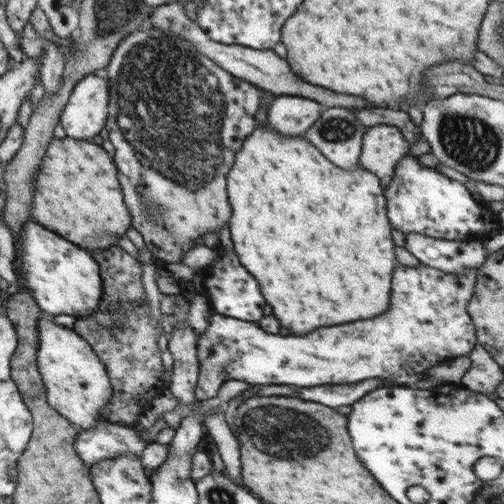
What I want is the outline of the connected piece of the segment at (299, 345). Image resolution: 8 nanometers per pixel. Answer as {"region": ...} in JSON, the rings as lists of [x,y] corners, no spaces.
{"region":[[[420,263],[415,267],[398,266],[392,278],[391,299],[382,316],[358,320],[352,324],[316,328],[304,336],[280,336],[266,332],[258,323],[238,320],[212,310],[208,326],[197,335],[199,375],[195,388],[198,401],[214,398],[228,380],[238,380],[255,385],[288,384],[296,388],[312,388],[322,384],[354,384],[366,378],[384,378],[386,382],[415,384],[427,379],[428,369],[450,362],[457,356],[468,355],[476,344],[474,321],[467,306],[472,298],[477,273],[468,269],[463,273],[443,273],[437,268]]]}

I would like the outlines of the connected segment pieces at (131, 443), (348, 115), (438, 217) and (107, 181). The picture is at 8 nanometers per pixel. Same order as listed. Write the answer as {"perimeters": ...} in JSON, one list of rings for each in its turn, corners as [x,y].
{"perimeters":[[[[100,420],[90,430],[80,430],[75,448],[87,466],[132,454],[141,458],[148,443],[126,424]]],[[[329,108],[322,111],[304,136],[330,162],[348,170],[358,167],[366,129],[350,109]]],[[[412,154],[404,155],[397,162],[394,176],[383,189],[383,195],[387,200],[387,218],[390,219],[391,226],[405,235],[415,232],[447,241],[482,240],[500,228],[498,216],[492,213],[489,206],[476,201],[464,183],[450,179],[434,167],[422,165]]],[[[72,137],[52,138],[40,170],[35,174],[32,219],[84,248],[105,249],[118,245],[118,236],[132,224],[124,206],[118,168],[98,144]]]]}

